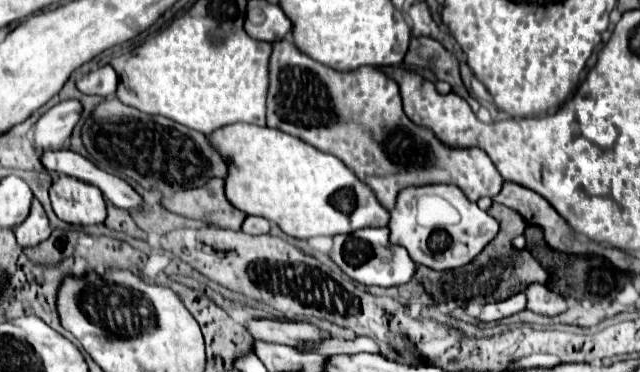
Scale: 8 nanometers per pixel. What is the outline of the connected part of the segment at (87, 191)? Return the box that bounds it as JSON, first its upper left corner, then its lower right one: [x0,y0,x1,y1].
[51,174,107,226]

